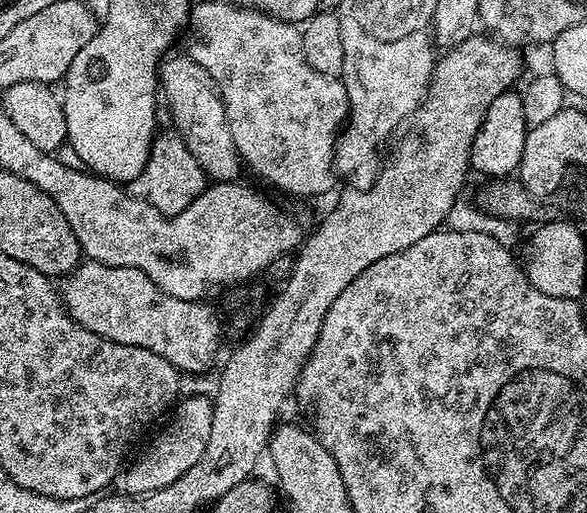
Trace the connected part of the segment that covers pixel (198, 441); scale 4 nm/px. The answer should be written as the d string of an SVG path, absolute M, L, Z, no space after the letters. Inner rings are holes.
M187 396L175 405L171 413L172 421L165 426L164 432L157 434L156 441L132 465L127 465L122 476L123 491L127 495L147 496L149 492L162 490L178 482L178 478L182 478L182 474L186 474L186 470L190 470L190 466L202 458L202 450L206 450L206 442L210 438L213 401L204 396Z

